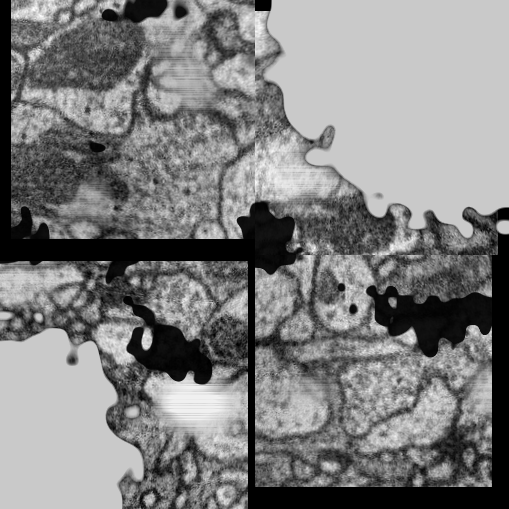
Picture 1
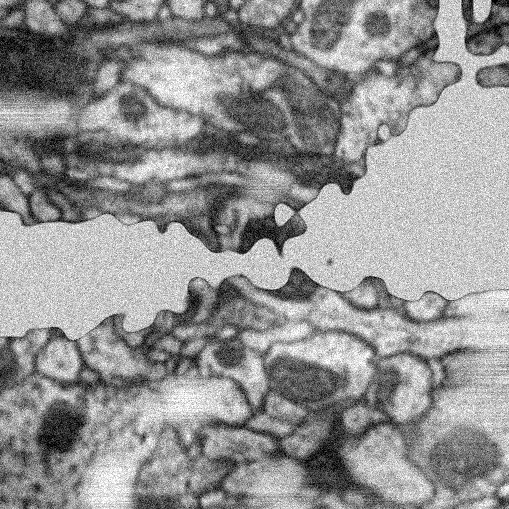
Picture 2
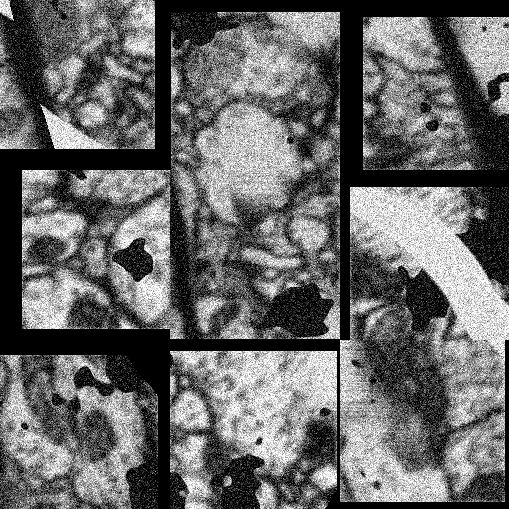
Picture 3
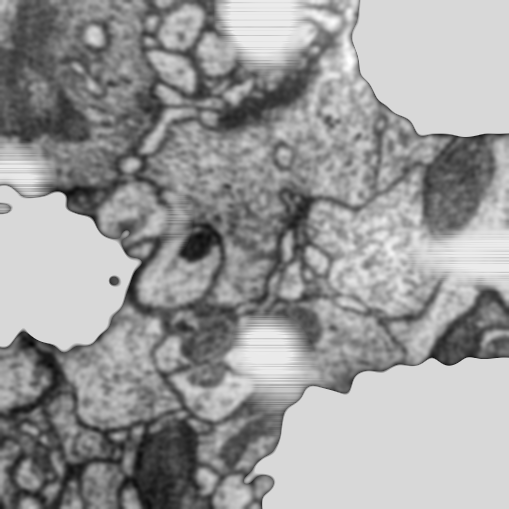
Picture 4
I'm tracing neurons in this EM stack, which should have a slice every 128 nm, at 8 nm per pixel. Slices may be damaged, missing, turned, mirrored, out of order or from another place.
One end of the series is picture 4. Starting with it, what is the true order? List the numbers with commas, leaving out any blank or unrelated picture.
4, 1, 3, 2

